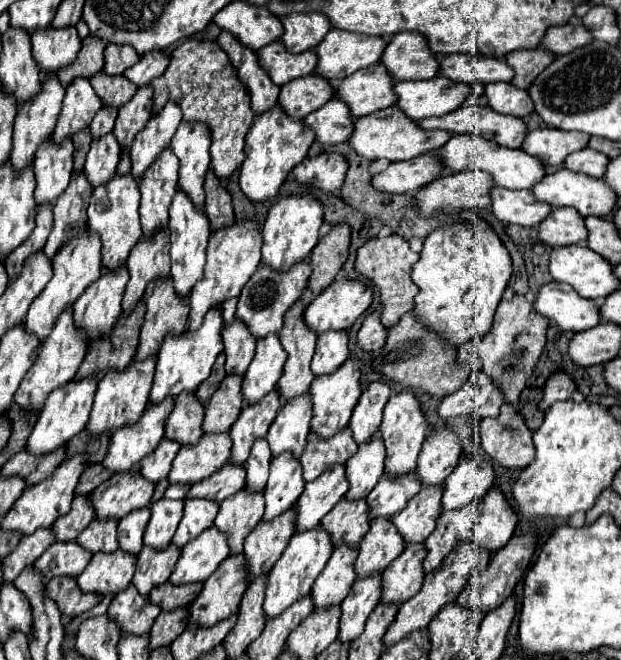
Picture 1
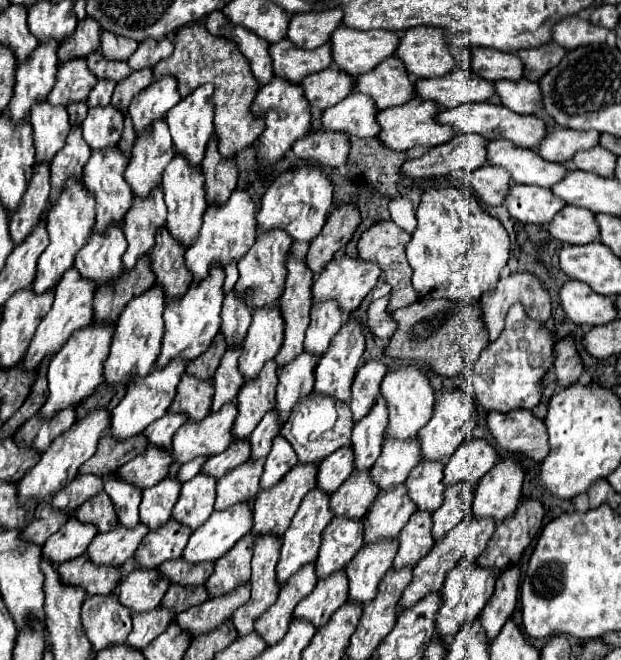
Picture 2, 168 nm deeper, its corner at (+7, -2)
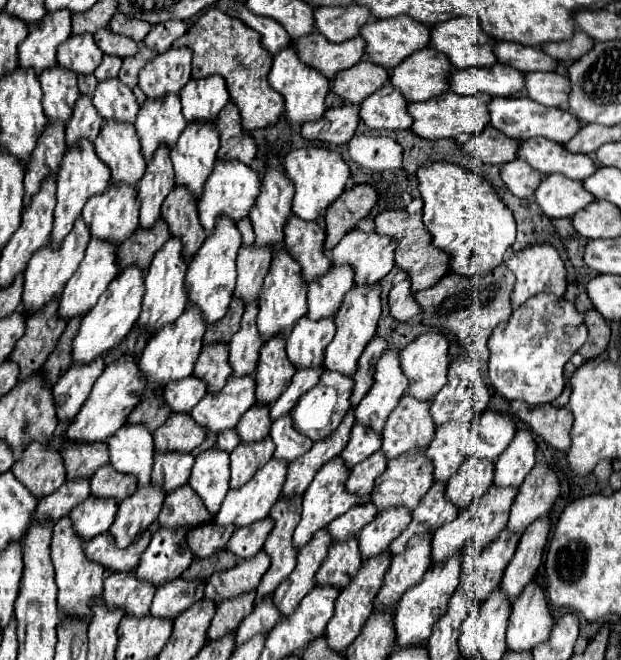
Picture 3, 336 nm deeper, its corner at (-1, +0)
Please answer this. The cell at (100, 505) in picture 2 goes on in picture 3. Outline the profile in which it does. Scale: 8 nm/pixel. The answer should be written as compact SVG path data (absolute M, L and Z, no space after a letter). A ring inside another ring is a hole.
M110 463L102 465L102 469L98 469L98 473L92 477L92 495L96 497L112 497L116 501L122 501L132 495L136 487L138 481L134 481L134 477L118 473Z

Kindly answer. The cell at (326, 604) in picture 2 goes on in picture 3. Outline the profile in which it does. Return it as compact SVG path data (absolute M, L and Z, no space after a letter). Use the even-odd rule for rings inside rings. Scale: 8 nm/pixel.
M358 539L354 541L332 541L330 553L322 563L322 569L316 573L316 581L320 585L336 585L346 587L354 573L360 569L362 557L358 557Z

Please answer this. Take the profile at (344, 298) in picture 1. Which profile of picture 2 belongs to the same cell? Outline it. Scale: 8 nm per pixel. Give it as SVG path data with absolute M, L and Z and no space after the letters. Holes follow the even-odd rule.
M338 255L316 277L312 285L312 299L318 303L334 299L342 313L352 313L376 287L378 277L380 269L374 263Z

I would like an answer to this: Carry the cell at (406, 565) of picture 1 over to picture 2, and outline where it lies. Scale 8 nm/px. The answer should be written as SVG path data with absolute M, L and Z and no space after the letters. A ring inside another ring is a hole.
M414 513L406 527L398 535L398 551L394 557L394 571L416 567L422 555L434 547L434 539L430 535L432 529L432 515L430 513Z

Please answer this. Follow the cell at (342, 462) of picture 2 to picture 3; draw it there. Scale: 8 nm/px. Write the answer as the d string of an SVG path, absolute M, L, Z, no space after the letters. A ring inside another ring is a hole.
M354 423L350 441L348 441L346 449L342 451L342 457L348 467L354 467L356 463L360 463L366 457L370 457L372 453L376 453L380 449L380 445L382 445L380 435L374 429L366 429L366 427Z

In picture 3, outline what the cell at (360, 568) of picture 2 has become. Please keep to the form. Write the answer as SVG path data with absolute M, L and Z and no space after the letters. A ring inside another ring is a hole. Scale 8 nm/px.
M398 505L398 509L386 509L386 513L376 513L374 521L370 521L370 525L366 525L366 529L362 529L358 535L362 559L366 561L386 551L392 539L396 539L402 529L406 529L410 519L410 509L402 509L402 505Z

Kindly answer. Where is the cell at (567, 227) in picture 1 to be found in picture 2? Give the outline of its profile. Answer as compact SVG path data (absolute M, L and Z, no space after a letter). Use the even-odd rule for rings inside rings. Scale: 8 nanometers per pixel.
M566 205L562 211L558 211L546 229L554 239L570 245L586 245L598 237L594 213L574 205Z

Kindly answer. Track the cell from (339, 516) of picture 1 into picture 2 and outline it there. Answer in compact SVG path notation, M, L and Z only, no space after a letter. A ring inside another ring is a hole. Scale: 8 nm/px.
M354 471L338 491L330 495L334 517L362 519L378 495L378 485L370 481L368 471Z

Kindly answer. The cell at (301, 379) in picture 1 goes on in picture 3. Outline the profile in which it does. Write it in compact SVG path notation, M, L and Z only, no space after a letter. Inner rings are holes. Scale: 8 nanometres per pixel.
M294 213L290 215L290 221L286 221L284 245L302 265L306 283L324 275L332 265L332 261L324 255L324 237L326 231L318 221L302 221L300 217L294 217Z

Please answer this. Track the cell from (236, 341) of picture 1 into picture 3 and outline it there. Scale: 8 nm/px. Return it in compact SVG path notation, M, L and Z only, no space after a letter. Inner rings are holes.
M252 243L250 247L240 247L238 251L238 281L234 295L248 301L256 301L262 289L262 281L270 269L272 249L262 249Z

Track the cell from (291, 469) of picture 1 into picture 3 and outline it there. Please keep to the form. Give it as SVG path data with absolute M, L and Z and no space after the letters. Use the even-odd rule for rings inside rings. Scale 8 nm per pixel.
M286 413L286 417L278 417L278 421L272 423L270 437L276 443L274 457L286 459L288 463L294 461L296 457L300 457L302 453L306 453L312 447L312 441L308 437L302 437L302 433L298 433L294 429L290 413Z

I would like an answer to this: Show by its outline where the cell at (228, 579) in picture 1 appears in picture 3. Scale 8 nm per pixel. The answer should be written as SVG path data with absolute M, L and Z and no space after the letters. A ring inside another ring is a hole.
M266 517L266 521L254 521L254 525L246 525L246 529L236 529L230 537L228 549L236 557L254 557L262 549L268 533L272 531L272 525L272 517Z

